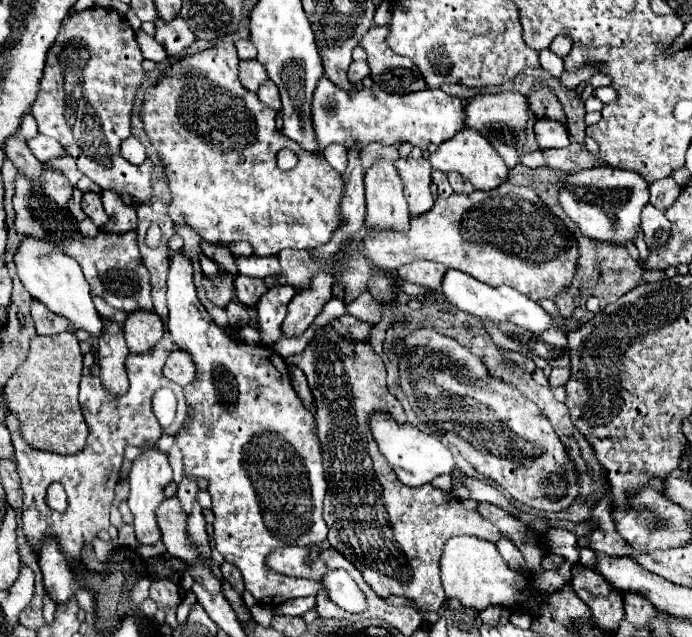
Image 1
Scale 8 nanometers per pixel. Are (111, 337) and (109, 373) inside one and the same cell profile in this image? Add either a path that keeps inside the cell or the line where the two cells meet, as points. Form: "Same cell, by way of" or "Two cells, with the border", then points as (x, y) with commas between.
Same cell, by way of (115, 359)

